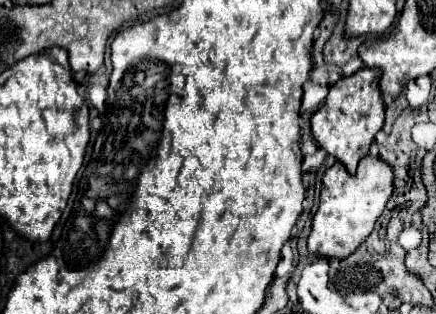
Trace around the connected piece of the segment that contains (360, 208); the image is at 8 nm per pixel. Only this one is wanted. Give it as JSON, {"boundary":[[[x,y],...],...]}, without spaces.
{"boundary":[[[366,154],[358,164],[356,174],[348,174],[348,170],[342,166],[342,162],[336,162],[334,166],[330,166],[324,172],[322,184],[324,184],[324,188],[320,192],[320,206],[318,206],[318,212],[314,214],[312,230],[308,236],[308,250],[322,258],[348,258],[374,230],[374,222],[378,220],[378,216],[382,214],[382,210],[386,208],[386,204],[392,196],[392,190],[394,190],[392,166],[388,166],[388,162],[384,162],[380,156]]]}

